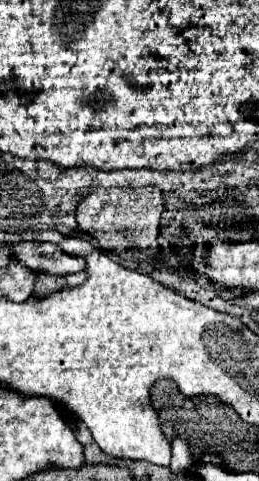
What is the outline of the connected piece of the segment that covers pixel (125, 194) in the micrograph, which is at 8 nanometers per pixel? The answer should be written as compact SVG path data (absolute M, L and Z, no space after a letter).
M157 186L99 188L77 204L75 216L79 230L93 236L101 250L109 254L117 254L117 252L127 252L129 248L133 250L149 248L149 250L133 252L139 254L139 260L129 260L129 262L145 262L151 260L153 254L159 254L159 248L151 248L151 246L157 246L159 220L163 210L165 210L165 198Z

